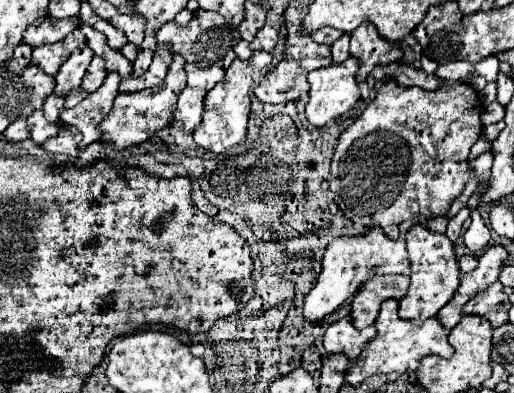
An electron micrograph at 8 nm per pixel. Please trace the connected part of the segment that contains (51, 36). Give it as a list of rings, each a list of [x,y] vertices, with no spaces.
[[[47,17],[41,25],[29,25],[29,29],[25,29],[23,43],[31,45],[31,47],[41,47],[41,45],[57,43],[63,37],[67,37],[77,25],[79,25],[77,17],[67,17],[67,19]]]

